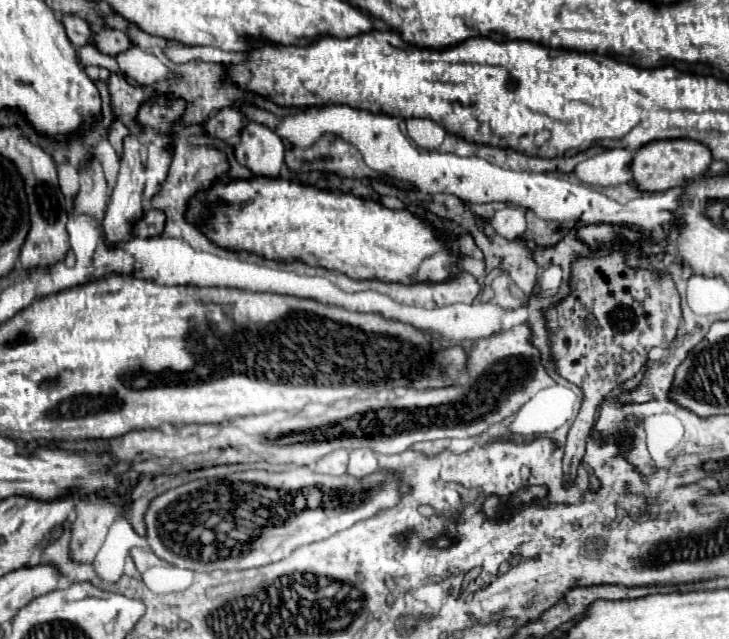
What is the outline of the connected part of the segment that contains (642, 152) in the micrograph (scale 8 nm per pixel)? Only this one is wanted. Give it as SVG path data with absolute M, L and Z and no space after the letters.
M672 138L672 140L654 140L636 150L630 168L634 186L642 192L664 192L670 188L684 188L686 182L698 180L704 176L712 162L712 154L704 144L688 138Z

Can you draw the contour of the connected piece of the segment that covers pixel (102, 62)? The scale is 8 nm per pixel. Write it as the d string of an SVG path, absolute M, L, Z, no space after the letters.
M88 44L88 48L80 48L78 50L78 56L80 56L80 62L84 66L102 66L102 68L108 68L112 74L120 74L120 68L116 64L116 58L114 56L108 56L108 54L102 54L96 46Z

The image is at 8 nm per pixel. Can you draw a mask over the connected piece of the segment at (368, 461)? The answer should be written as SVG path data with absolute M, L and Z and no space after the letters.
M356 448L350 452L348 474L356 476L356 478L364 478L376 470L378 470L378 460L376 460L376 452L372 448Z

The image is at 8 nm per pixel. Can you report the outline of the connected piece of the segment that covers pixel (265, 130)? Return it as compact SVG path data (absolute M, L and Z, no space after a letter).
M248 122L240 134L236 158L242 166L250 168L254 176L278 178L284 166L284 144L268 126Z

